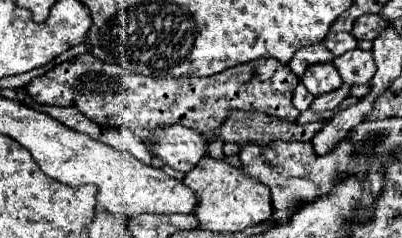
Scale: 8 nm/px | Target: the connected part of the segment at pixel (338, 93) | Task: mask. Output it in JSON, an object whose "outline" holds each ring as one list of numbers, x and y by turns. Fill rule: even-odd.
{"outline":[[342,84,338,90,334,90,334,92,328,92,328,94,322,94,322,96,316,96,314,98,314,104,310,106,310,110,316,110,316,112,320,112,320,110,334,110,336,106,340,106,340,102,344,100,344,98,348,98,350,96,350,84]]}

